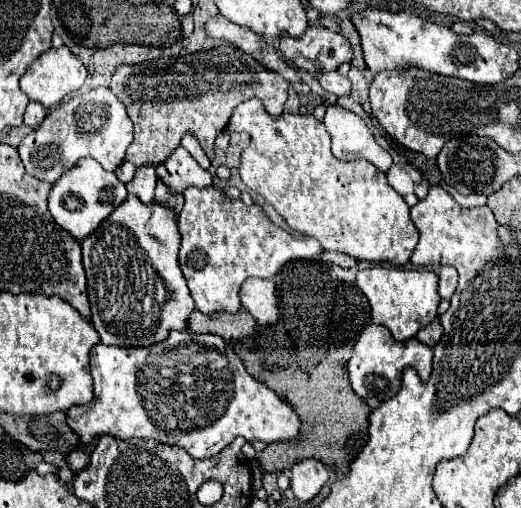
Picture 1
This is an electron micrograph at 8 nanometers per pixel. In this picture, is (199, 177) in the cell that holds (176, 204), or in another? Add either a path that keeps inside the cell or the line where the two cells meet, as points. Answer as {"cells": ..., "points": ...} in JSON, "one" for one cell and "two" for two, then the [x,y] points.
{"cells":"two","points":[[158,179],[163,180],[163,182],[165,182],[165,184],[167,184],[167,186],[169,186],[171,190],[173,190],[173,192],[183,193]]}

